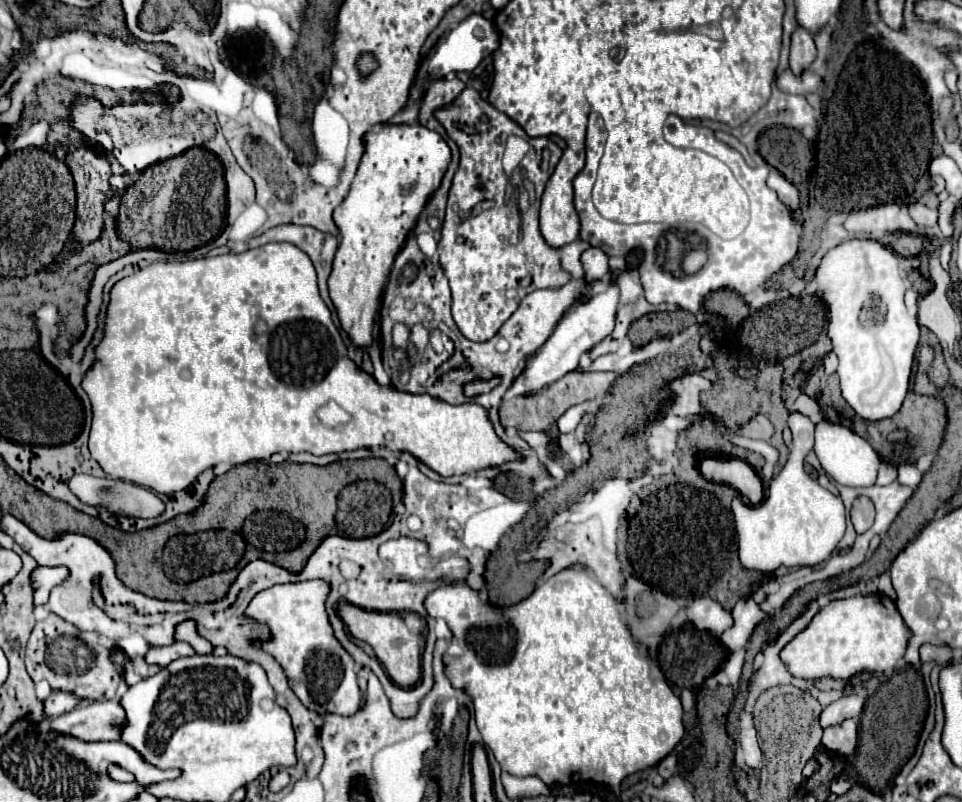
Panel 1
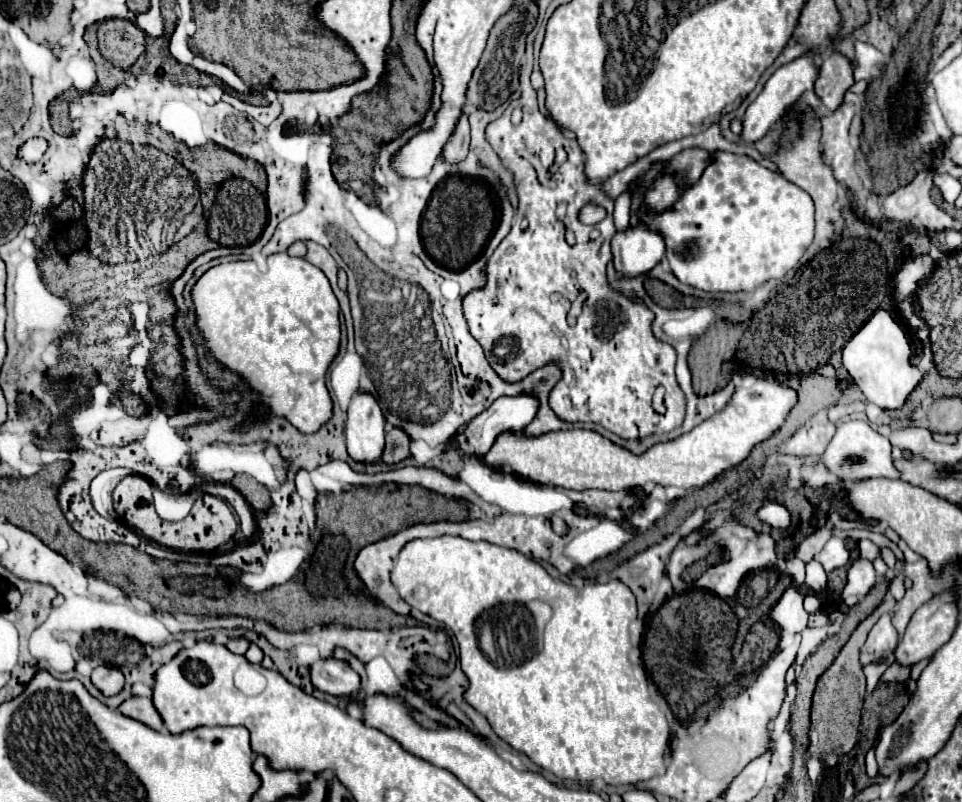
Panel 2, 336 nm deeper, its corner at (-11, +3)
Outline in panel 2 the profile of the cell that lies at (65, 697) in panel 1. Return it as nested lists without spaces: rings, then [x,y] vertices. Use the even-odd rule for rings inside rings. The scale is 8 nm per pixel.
[[[98,666],[92,672],[92,682],[104,696],[114,696],[124,688],[124,674],[116,666]]]

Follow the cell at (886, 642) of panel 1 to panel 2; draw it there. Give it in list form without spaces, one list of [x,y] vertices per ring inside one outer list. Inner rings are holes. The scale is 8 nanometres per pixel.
[[[895,575],[890,580],[890,585],[888,588],[889,594],[896,600],[899,601],[903,598],[906,588],[904,585],[904,580],[902,576]]]

